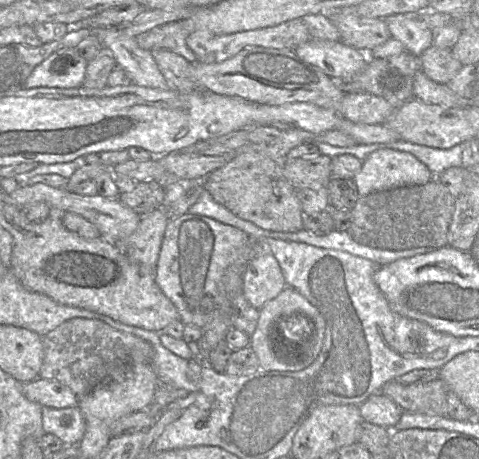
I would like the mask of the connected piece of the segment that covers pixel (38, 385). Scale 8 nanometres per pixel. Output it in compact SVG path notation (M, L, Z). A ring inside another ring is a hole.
M37 378L23 384L24 396L42 407L63 409L78 406L80 398L58 381Z

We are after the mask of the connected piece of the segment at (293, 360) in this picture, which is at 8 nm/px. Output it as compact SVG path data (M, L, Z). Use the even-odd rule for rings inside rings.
M294 288L284 290L267 302L260 310L255 332L250 346L255 352L261 370L296 372L310 366L318 357L325 335L325 323L318 310ZM280 322L285 322L290 330L296 330L296 343L288 336L278 334Z

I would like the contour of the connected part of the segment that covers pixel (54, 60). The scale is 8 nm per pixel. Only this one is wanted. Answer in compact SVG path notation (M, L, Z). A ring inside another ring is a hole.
M77 47L59 49L35 67L23 88L79 88L87 65Z

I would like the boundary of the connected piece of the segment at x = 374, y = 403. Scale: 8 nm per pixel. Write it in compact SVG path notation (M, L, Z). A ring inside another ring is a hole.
M378 392L360 404L359 410L363 420L391 430L404 412L391 398Z

